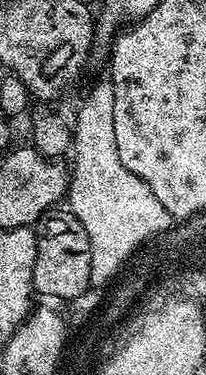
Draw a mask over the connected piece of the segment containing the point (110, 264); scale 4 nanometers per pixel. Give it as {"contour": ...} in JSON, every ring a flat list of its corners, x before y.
{"contour":[[111,81,100,82,88,94,84,107,71,123,72,144,70,149,70,181,66,195,72,215,80,221,90,236,90,276,92,286,98,288,103,282,111,283,124,269,129,258,145,245,147,238,155,239,173,225,174,219,158,201,158,196,122,160,118,160,118,144,114,144,114,88]]}

